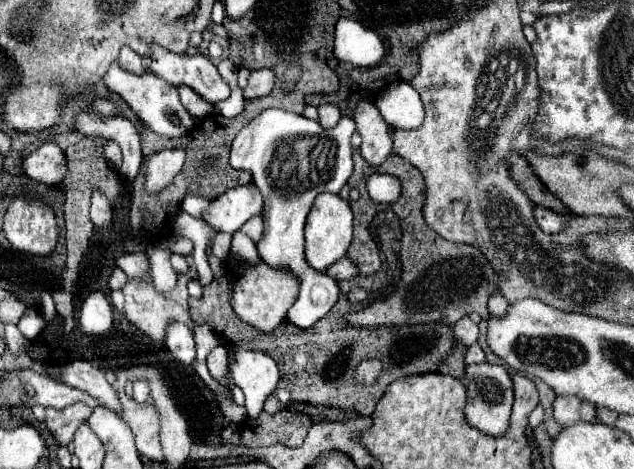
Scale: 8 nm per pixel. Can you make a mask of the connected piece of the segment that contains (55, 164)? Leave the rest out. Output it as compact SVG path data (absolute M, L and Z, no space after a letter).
M48 141L38 151L24 157L24 173L36 183L44 183L48 187L60 185L66 171L64 149L56 141Z

